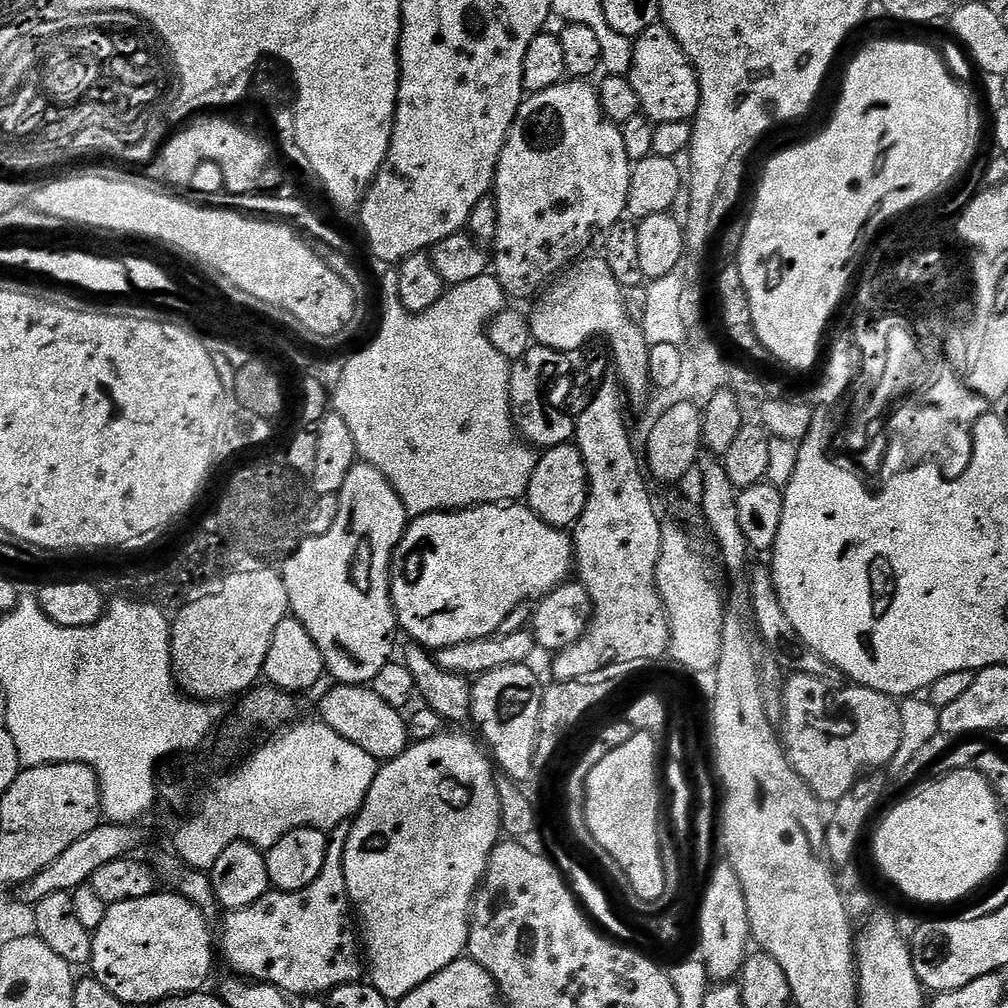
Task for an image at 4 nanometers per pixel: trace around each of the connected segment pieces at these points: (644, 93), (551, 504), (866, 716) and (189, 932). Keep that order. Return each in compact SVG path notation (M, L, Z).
M663 22L651 24L649 28L642 30L640 36L632 40L632 61L627 78L630 86L634 86L634 94L638 94L641 113L655 125L682 122L683 120L691 121L697 110L700 109L700 87L694 66L690 62L690 58L686 58L682 46L678 46L674 34L670 34L670 30Z
M569 442L562 446L545 448L539 453L534 474L530 478L527 507L542 518L550 526L561 530L568 530L576 523L576 519L582 514L588 497L588 475L586 466L582 462L582 454L575 443Z
M801 672L789 675L784 681L784 691L782 693L784 698L784 715L778 724L778 735L780 743L784 745L784 752L788 755L790 766L800 775L806 782L806 786L816 796L817 800L821 802L835 802L841 800L848 791L856 787L858 781L865 775L867 768L881 768L887 766L894 754L898 751L898 744L901 741L902 721L899 714L898 703L893 697L882 694L878 690L870 690L869 688L861 688L860 685L851 682L845 683L843 686L834 684L827 684L813 676L807 676Z
M171 890L110 904L102 926L92 932L91 975L126 1006L155 1005L170 996L201 991L212 972L208 924L190 901Z

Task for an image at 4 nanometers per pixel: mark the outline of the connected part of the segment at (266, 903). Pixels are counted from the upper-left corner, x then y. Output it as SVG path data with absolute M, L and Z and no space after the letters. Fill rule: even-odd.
M347 823L331 829L322 874L310 886L297 892L270 890L250 906L223 913L224 956L232 963L235 975L273 984L297 998L320 998L338 986L361 979L362 952L354 931L344 873L348 829Z

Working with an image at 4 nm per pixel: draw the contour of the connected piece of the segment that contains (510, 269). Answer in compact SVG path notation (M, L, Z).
M565 78L550 90L531 93L508 127L508 137L496 163L498 230L490 245L490 264L505 297L535 297L553 277L589 251L596 235L597 239L625 215L633 161L626 154L619 127L605 116L597 89L588 84L591 83L584 78Z

